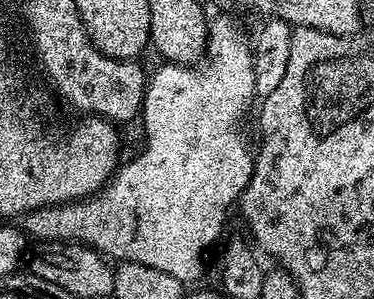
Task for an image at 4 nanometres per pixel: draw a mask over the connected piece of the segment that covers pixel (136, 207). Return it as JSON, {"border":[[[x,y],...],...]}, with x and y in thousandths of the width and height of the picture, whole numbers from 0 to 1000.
{"border":[[[564,60],[551,177],[556,217],[516,224],[439,211],[409,258],[404,247],[393,261],[380,395],[396,488],[356,538],[334,535],[289,595],[289,615],[243,659],[166,686],[126,686],[61,716],[59,766],[78,796],[99,793],[107,813],[198,806],[235,819],[302,876],[380,880],[444,906],[444,920],[465,920],[465,933],[484,946],[532,933],[545,900],[545,843],[586,799],[610,696],[639,676],[674,595],[679,512],[663,502],[642,448],[642,401],[663,348],[687,321],[676,154],[668,124],[652,114],[650,90],[626,60]]]}

